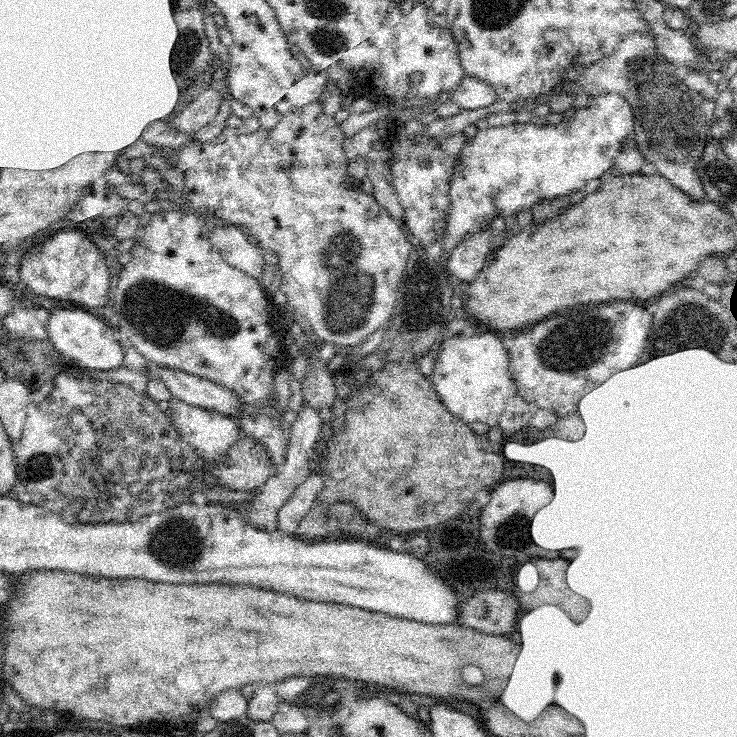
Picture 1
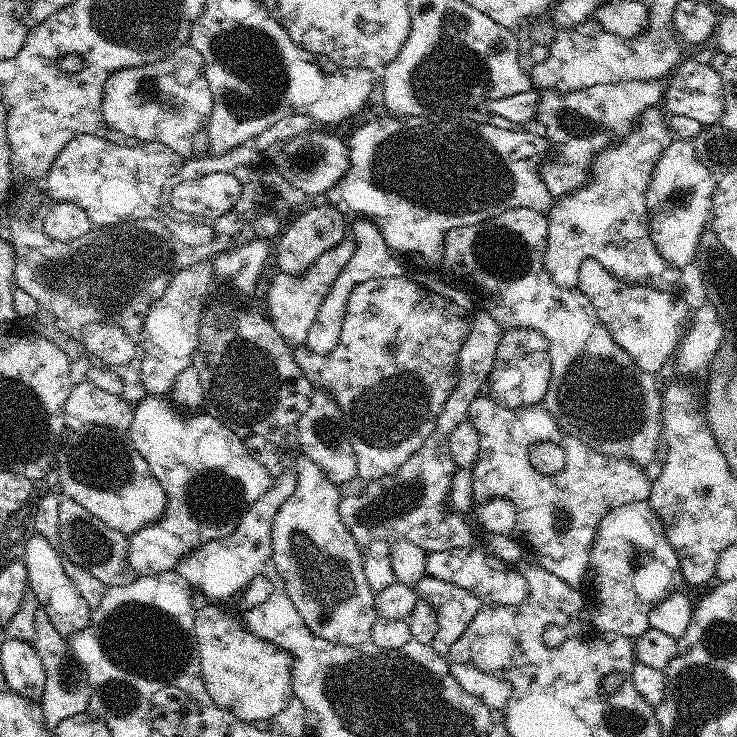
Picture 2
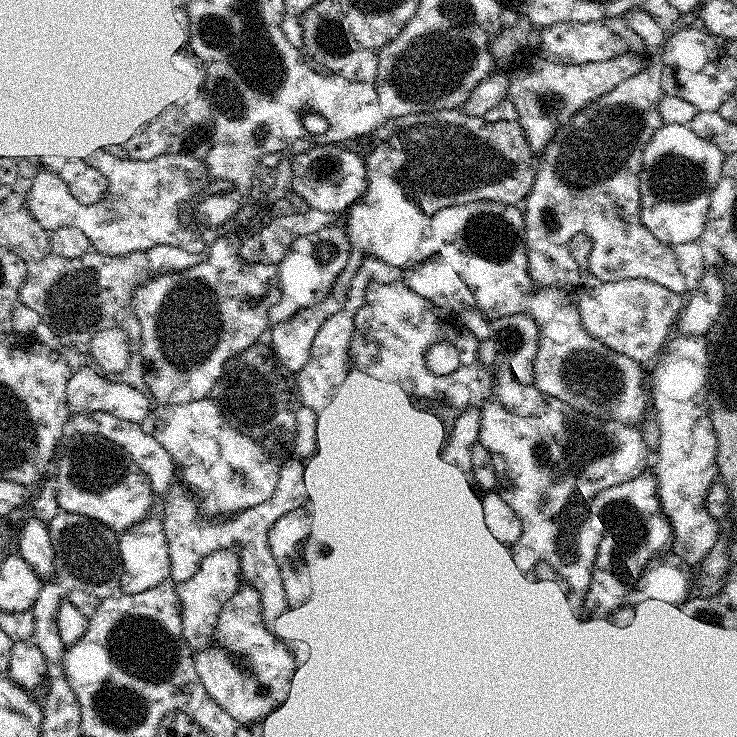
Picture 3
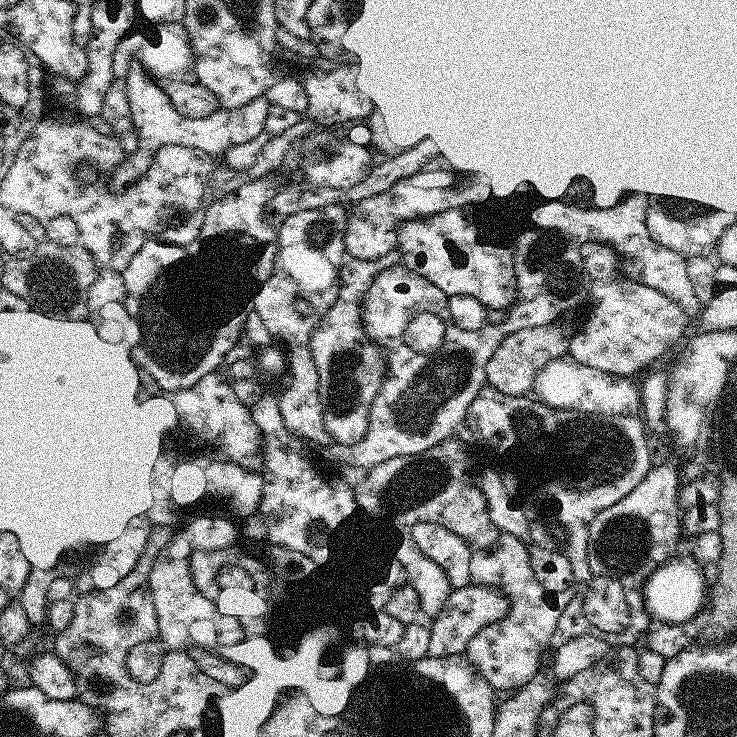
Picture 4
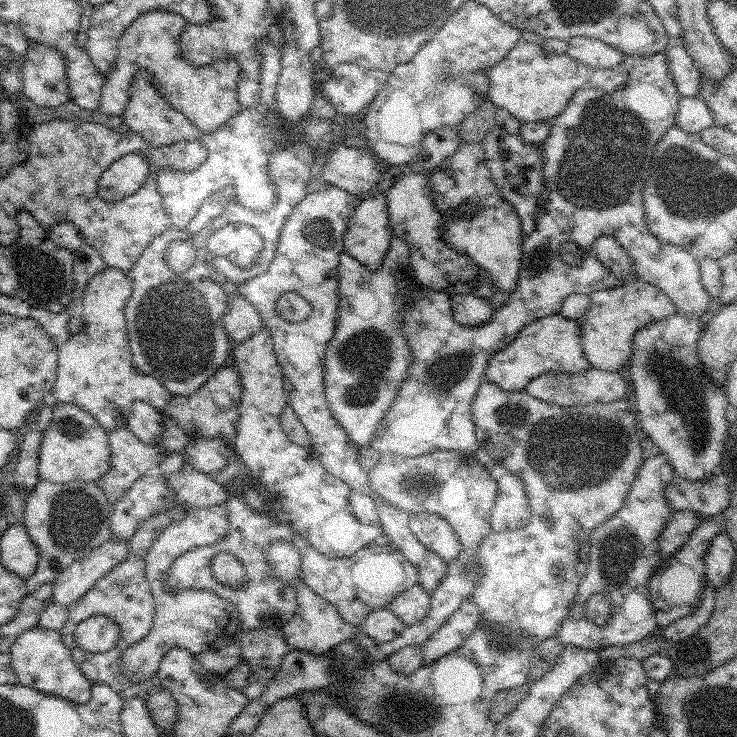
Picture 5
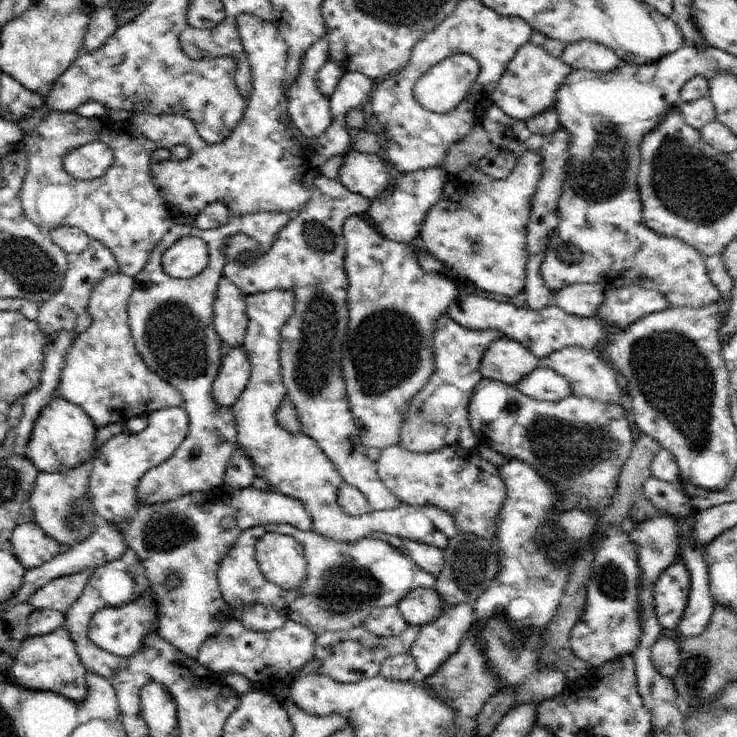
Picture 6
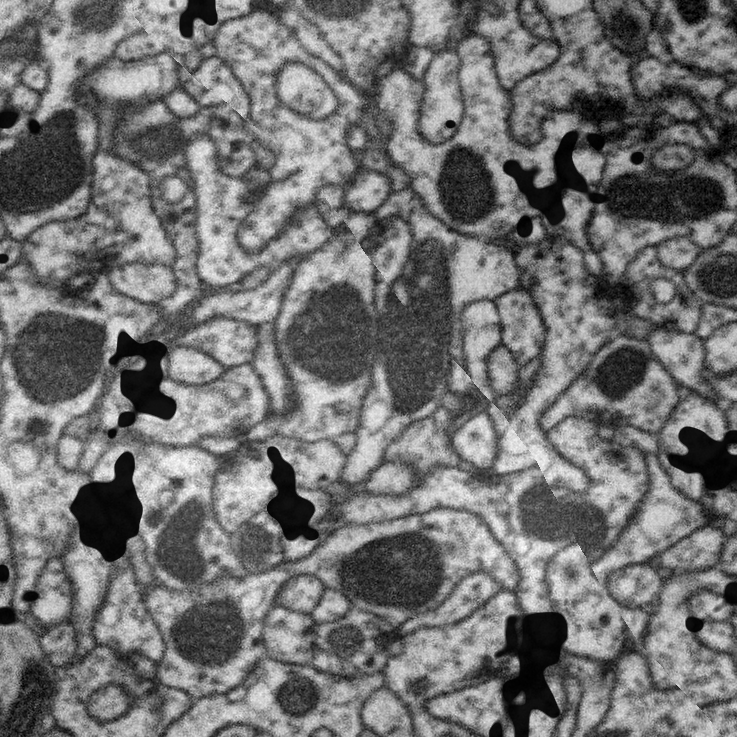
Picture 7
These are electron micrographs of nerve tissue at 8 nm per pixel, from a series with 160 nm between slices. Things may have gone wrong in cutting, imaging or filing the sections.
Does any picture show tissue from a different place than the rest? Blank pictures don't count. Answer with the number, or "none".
1

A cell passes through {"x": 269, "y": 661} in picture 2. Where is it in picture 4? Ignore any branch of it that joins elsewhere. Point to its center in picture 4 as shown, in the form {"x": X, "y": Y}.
{"x": 282, "y": 576}

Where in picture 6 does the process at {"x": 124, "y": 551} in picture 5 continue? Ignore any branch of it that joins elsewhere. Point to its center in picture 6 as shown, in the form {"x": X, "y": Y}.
{"x": 63, "y": 592}

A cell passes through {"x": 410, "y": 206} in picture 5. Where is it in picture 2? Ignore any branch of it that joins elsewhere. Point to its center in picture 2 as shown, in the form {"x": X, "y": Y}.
{"x": 599, "y": 395}

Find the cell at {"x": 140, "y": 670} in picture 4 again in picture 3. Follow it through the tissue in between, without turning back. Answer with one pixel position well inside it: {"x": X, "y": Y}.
{"x": 217, "y": 580}

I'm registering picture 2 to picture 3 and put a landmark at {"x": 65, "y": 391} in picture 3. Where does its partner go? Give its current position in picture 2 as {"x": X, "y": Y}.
{"x": 57, "y": 375}

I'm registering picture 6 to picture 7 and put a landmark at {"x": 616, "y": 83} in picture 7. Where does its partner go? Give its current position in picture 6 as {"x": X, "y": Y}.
{"x": 128, "y": 73}

